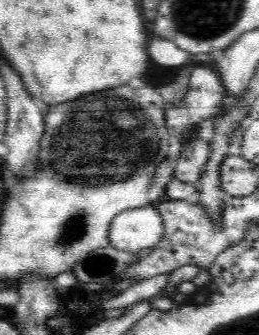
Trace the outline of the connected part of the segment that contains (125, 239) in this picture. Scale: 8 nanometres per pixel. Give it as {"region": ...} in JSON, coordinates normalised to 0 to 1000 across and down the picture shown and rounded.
{"region":[[[602,609],[483,627],[429,663],[421,734],[467,749],[533,752],[602,734],[633,687],[637,669]]]}

